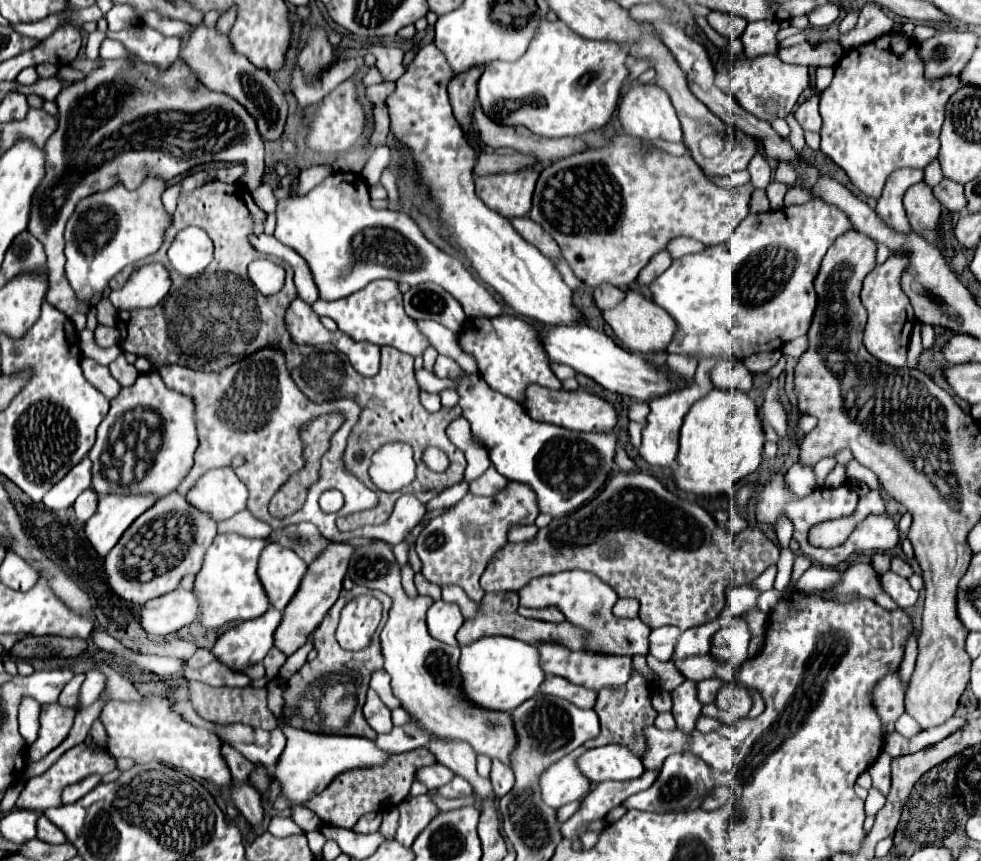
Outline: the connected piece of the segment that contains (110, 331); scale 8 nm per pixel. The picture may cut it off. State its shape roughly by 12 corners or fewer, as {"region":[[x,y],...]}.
{"region":[[97,326],[95,344],[109,348],[117,344],[117,328]]}

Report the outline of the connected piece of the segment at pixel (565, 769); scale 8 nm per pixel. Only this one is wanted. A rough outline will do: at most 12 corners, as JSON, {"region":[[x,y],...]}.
{"region":[[575,758],[551,764],[539,776],[541,798],[551,808],[581,800],[589,782]]}

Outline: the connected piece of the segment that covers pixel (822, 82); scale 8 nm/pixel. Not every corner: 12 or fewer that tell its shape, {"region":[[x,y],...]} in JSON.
{"region":[[817,68],[817,90],[823,90],[833,78],[833,68]]}

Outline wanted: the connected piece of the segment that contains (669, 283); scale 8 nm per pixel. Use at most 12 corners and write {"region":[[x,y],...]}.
{"region":[[815,198],[749,214],[649,284],[667,352],[743,362],[805,336],[827,248]]}

